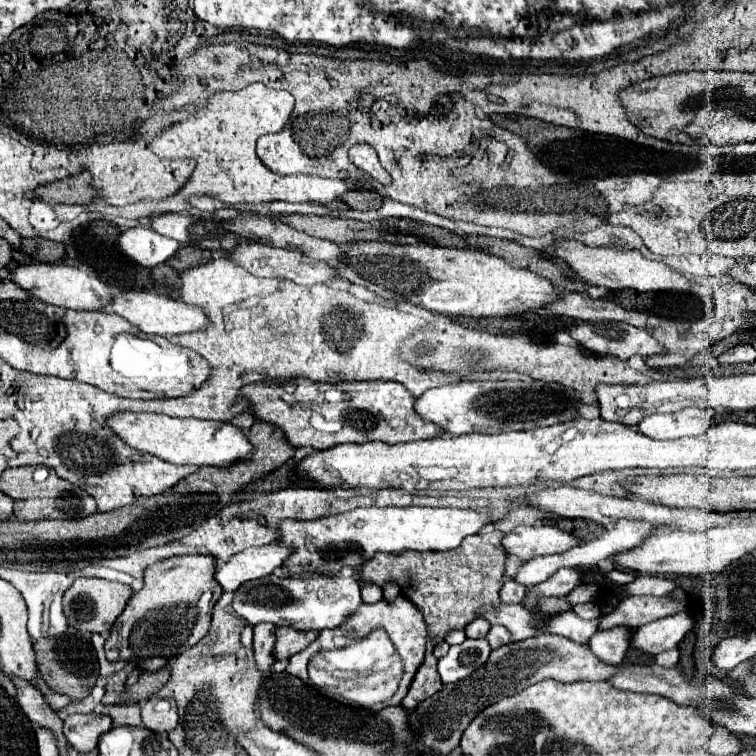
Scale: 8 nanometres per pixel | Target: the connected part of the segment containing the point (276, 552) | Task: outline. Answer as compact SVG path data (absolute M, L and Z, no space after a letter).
M277 542L265 546L249 546L249 550L243 550L241 554L233 556L227 564L223 564L215 572L215 580L225 592L235 592L243 582L271 574L289 558L289 554L291 548Z

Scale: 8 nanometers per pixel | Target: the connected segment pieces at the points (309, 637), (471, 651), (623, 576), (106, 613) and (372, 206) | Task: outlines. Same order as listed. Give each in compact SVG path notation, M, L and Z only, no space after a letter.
M281 626L277 628L275 638L277 642L273 648L273 656L277 660L287 660L293 654L305 650L317 638L317 632L297 632L297 630L291 630L289 626Z
M467 638L463 644L451 646L449 652L439 660L439 676L443 684L459 682L481 668L491 654L491 646L485 638L471 640Z
M613 569L607 573L607 580L609 581L609 583L616 586L625 585L632 582L634 579L635 577L627 571Z
M77 578L63 594L63 612L67 624L75 626L81 632L109 632L117 616L123 612L129 596L131 588L125 584L99 580L99 578Z
M349 190L345 194L343 202L347 202L355 210L377 210L377 206L381 206L381 196L377 192L357 192L357 190Z

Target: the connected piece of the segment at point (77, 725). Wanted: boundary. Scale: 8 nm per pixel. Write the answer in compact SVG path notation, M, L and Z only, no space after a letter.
M69 714L65 718L65 738L77 752L91 752L97 740L111 728L111 718L103 714Z

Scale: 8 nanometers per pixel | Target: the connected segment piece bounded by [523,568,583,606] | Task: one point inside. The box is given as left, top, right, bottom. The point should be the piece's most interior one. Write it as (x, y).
(562, 582)

